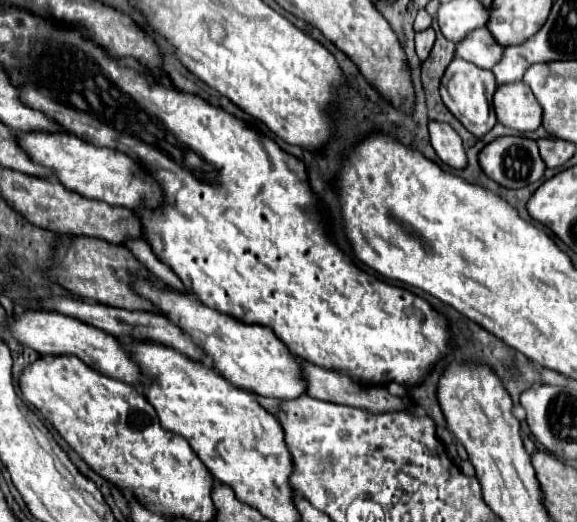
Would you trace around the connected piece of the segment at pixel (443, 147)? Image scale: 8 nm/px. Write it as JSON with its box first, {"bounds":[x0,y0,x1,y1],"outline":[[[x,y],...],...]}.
{"bounds":[429,120,467,168],"outline":[[[429,120],[429,134],[431,134],[431,144],[433,144],[437,156],[447,166],[451,166],[451,168],[467,166],[467,156],[461,146],[461,138],[447,122]]]}

